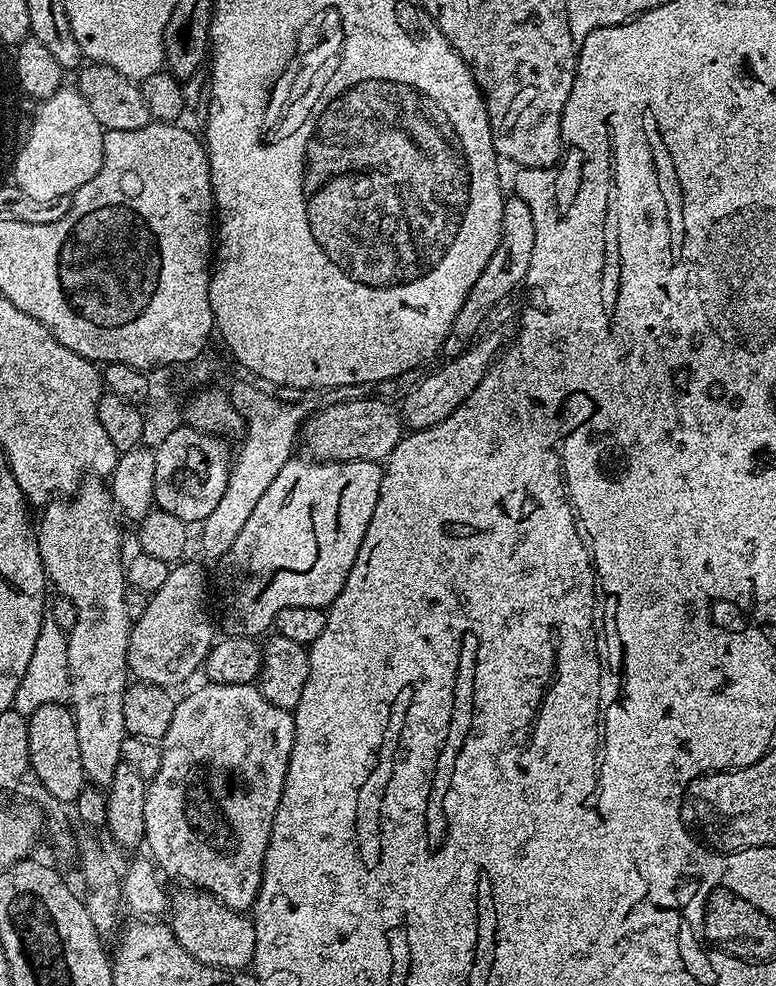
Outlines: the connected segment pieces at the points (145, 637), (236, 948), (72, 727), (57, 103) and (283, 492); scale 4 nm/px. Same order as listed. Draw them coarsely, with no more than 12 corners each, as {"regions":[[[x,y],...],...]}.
{"regions":[[[197,561],[173,565],[128,638],[129,673],[174,688],[216,634]],[[191,886],[170,900],[170,927],[198,962],[244,970],[247,915]],[[71,707],[27,717],[29,761],[55,798],[86,787]],[[75,87],[30,120],[27,199],[51,204],[102,166],[106,130]],[[291,458],[218,560],[224,632],[342,594],[374,460]]]}

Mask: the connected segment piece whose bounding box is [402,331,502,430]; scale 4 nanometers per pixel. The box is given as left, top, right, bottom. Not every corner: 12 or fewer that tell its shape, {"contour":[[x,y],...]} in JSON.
{"contour":[[499,334],[477,336],[402,401],[409,429],[450,418],[492,367]]}

